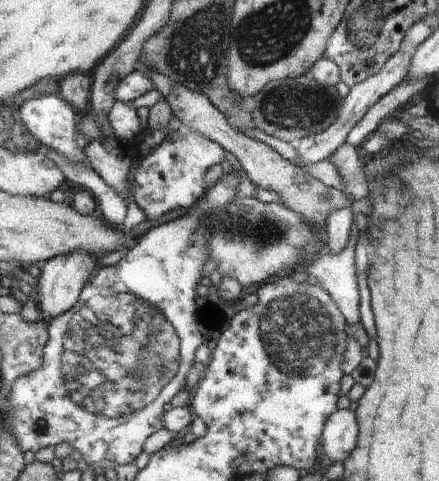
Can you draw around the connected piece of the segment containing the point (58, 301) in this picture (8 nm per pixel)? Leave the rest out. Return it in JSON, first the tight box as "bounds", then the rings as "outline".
{"bounds":[34,252,94,321],"outline":[[[86,252],[62,254],[43,263],[40,266],[40,278],[34,282],[34,295],[37,298],[40,317],[48,321],[72,309],[80,296],[80,290],[85,288],[84,284],[92,274],[92,268],[94,268],[94,260]]]}

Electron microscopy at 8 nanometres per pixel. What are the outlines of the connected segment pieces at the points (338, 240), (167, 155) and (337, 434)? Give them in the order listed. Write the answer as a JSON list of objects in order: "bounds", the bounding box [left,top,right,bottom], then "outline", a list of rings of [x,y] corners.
[{"bounds":[324,208,353,254],"outline":[[[350,208],[334,210],[328,220],[324,234],[325,241],[330,254],[340,254],[350,241],[350,230],[352,228],[353,214]]]},{"bounds":[131,124,226,220],"outline":[[[181,124],[180,128],[166,135],[160,145],[138,162],[131,183],[137,206],[148,220],[158,219],[173,210],[189,208],[206,194],[206,172],[211,166],[220,164],[224,156],[226,152],[218,143]]]},{"bounds":[319,409,359,463],"outline":[[[338,409],[326,420],[319,451],[332,463],[342,462],[356,448],[358,437],[359,428],[355,412],[350,409]]]}]

